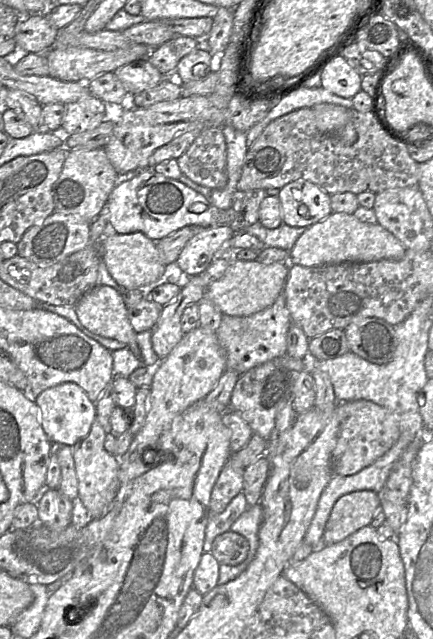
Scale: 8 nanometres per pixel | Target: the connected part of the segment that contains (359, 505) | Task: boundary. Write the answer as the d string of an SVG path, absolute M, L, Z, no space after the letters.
M360 490L341 496L334 504L325 526L322 543L336 544L360 528L369 526L381 509L378 493Z

